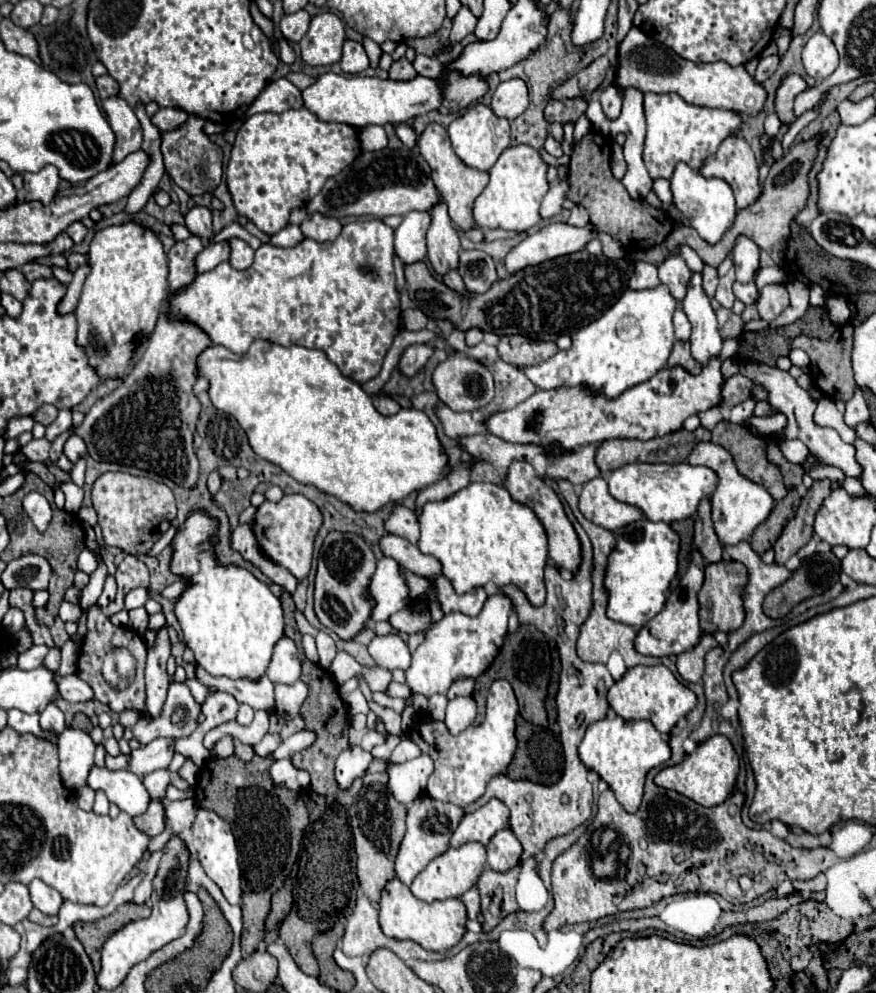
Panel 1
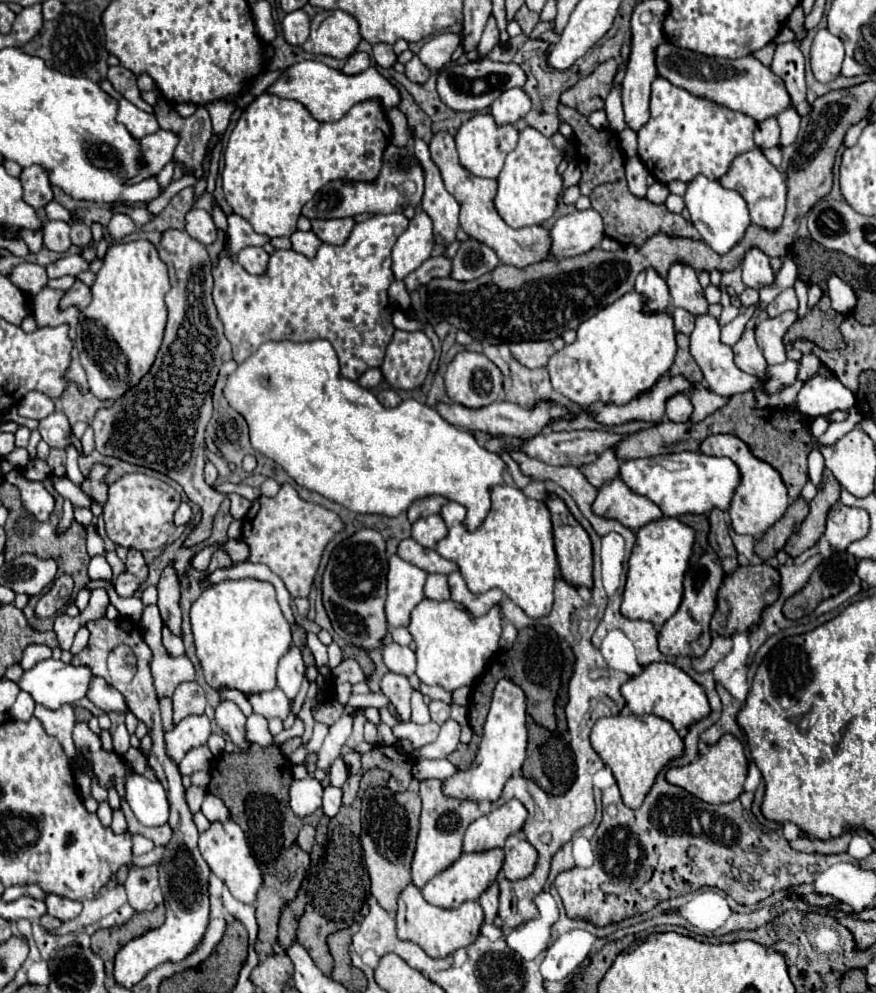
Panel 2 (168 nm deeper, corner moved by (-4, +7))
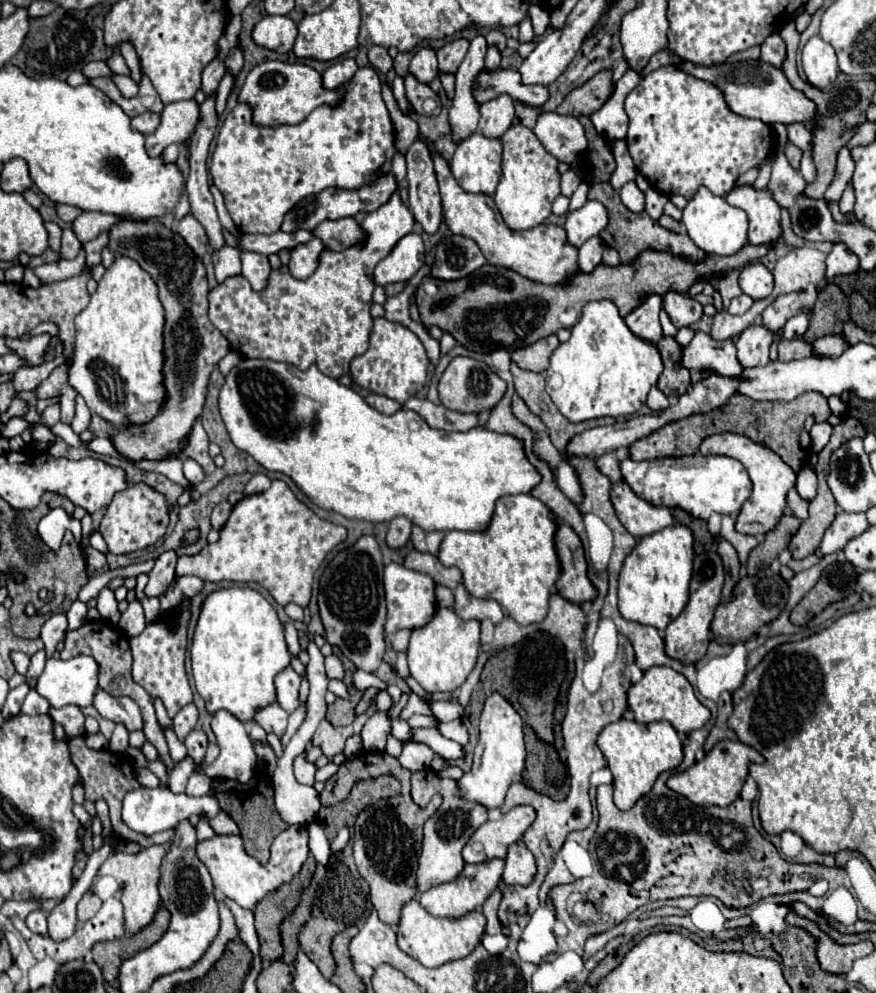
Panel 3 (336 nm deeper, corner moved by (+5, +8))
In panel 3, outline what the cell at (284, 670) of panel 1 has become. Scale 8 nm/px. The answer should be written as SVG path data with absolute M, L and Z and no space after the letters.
M287 665L281 673L277 673L275 677L275 689L277 689L277 703L287 711L295 711L299 707L299 685L301 685L301 677L293 671L291 665Z

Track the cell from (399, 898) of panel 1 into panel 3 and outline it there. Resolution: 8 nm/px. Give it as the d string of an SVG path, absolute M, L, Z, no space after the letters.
M411 899L401 909L401 919L397 925L397 945L425 967L439 967L441 963L469 955L481 941L483 931L485 931L485 917L481 911L471 911L459 919L433 917L419 905L417 899Z

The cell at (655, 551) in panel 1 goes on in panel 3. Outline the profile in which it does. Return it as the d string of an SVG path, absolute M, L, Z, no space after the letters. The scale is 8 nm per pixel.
M669 525L657 533L645 535L639 539L635 549L627 555L623 569L619 573L619 611L627 621L637 621L643 625L651 625L659 631L673 621L687 603L689 597L689 575L693 569L693 535L691 529L685 525Z

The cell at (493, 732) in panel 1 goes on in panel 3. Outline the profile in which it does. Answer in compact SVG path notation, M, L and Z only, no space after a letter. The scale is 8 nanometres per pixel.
M493 693L485 699L485 707L481 713L481 737L475 747L473 767L469 773L465 773L457 781L457 789L461 797L465 797L467 801L481 803L487 809L499 807L505 799L505 791L513 783L513 777L519 775L523 767L525 767L523 721L505 697L501 697L499 693Z

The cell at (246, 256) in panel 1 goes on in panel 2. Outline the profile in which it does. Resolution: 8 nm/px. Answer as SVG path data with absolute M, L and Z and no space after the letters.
M248 246L244 248L240 254L236 254L236 262L250 274L266 274L266 264L268 264L268 254L264 252L264 248L254 248Z

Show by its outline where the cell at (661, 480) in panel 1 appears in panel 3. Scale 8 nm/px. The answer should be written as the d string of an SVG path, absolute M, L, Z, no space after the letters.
M695 453L687 457L663 457L653 461L625 459L621 461L621 475L623 475L623 481L631 487L631 491L641 499L645 499L647 503L655 507L679 507L697 519L707 519L711 513L735 515L741 509L741 503L745 503L745 499L751 495L751 479L745 467L737 459L721 457L721 455L703 457L701 453Z

